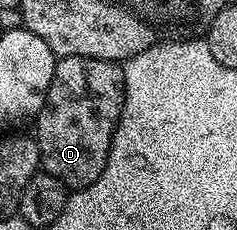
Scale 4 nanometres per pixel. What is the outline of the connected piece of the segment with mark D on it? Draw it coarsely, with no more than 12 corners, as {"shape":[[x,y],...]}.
{"shape":[[61,58],[34,119],[69,191],[106,168],[124,107],[115,62]]}

